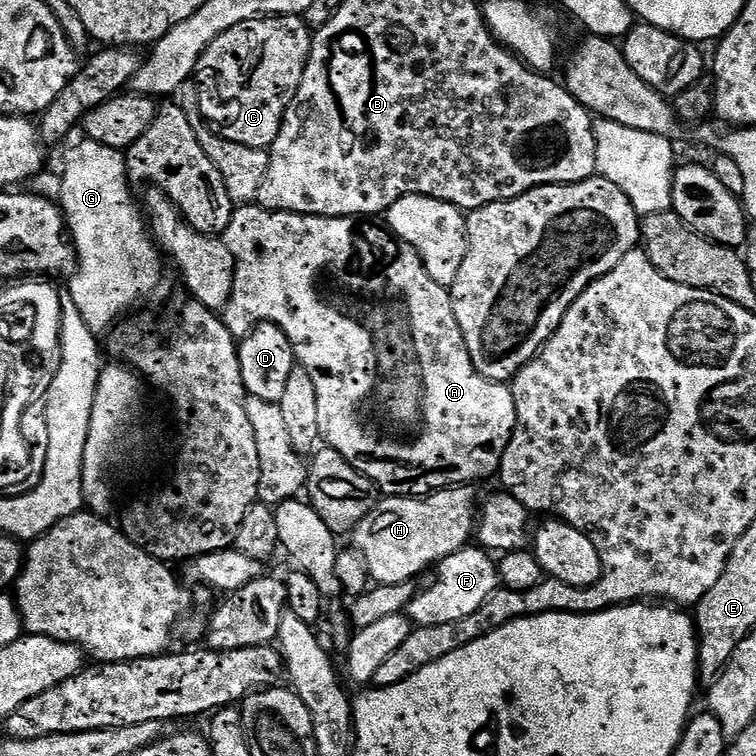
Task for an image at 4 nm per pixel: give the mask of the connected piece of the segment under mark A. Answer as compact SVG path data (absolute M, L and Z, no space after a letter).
M255 202L237 207L235 211L233 211L230 226L222 234L223 242L230 250L230 254L234 254L234 262L236 263L234 290L230 294L228 305L222 310L224 325L228 327L230 334L237 338L247 336L256 325L266 322L277 324L277 326L285 332L286 338L289 339L290 346L293 347L295 363L308 371L310 374L310 382L314 382L314 394L318 394L318 430L320 431L321 441L323 441L327 447L333 448L338 454L342 454L342 458L346 458L346 462L350 462L350 466L354 466L354 470L358 470L363 476L370 478L370 482L374 482L377 489L379 489L385 497L410 496L419 498L421 496L431 496L433 492L442 492L445 488L472 486L475 485L475 480L484 480L487 476L495 477L500 471L502 454L506 454L506 446L514 434L514 426L516 425L516 407L514 406L511 387L509 387L507 383L498 380L487 380L482 374L478 374L478 370L474 370L474 366L470 362L470 354L464 345L462 330L458 326L458 318L454 318L451 291L442 286L438 286L438 282L434 282L434 278L430 278L430 274L426 274L426 266L422 262L422 258L414 250L414 246L410 246L404 240L399 240L399 238L392 233L391 228L385 226L383 223L380 223L381 225L376 223L380 222L373 222L371 219L357 218L355 216L302 216L298 212L272 212L269 208L262 208Z

